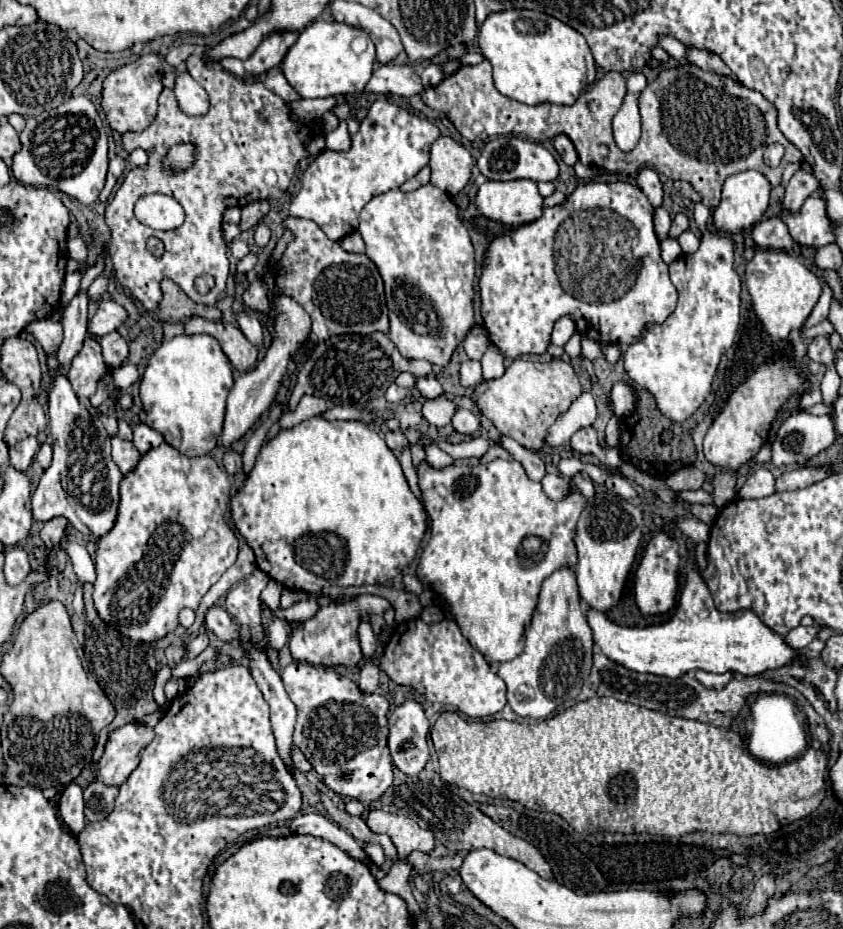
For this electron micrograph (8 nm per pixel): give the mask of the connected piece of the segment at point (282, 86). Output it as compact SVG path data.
M273 67L271 71L267 71L267 79L265 79L265 87L279 93L285 101L299 101L299 93L295 93L295 89L291 89L291 85L287 83L287 79L283 77L281 67Z

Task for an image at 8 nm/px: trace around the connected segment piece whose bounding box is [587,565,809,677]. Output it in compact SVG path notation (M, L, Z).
M687 565L687 583L681 591L677 611L667 623L651 627L621 627L593 609L587 611L587 621L601 651L611 661L621 663L623 667L637 673L681 677L689 671L701 669L707 673L733 671L745 677L753 677L769 669L791 665L791 661L799 661L799 665L807 665L809 661L799 649L791 649L785 637L767 629L767 625L763 625L763 621L759 621L751 609L721 613L713 605L711 593L705 587L699 571L695 571L691 565Z

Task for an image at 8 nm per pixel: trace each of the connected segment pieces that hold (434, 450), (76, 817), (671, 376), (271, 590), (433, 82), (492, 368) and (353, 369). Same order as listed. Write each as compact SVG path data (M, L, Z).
M429 445L429 447L425 447L425 451L427 451L425 461L427 461L427 465L431 465L433 469L443 469L443 467L447 467L447 465L453 463L453 457L449 457L449 455L447 455L445 451L441 451L437 445Z
M75 783L67 785L59 799L59 815L65 821L65 825L77 835L85 827L85 815L83 815L83 789Z
M701 202L695 203L693 212L696 225L702 232L701 247L691 255L681 255L669 265L671 281L679 291L679 303L663 323L653 325L623 353L627 375L639 387L645 387L649 393L653 393L663 415L677 423L691 417L699 409L699 405L709 397L721 355L734 345L740 327L741 278L733 269L733 243L725 233L707 231L704 227L704 218L711 217L709 208Z
M269 579L269 583L267 583L267 587L263 589L263 593L261 593L261 603L265 605L265 607L269 607L271 611L275 611L275 609L279 609L279 599L281 599L281 585L277 583L277 581L273 581L273 579Z
M430 64L420 75L425 88L437 86L443 80L443 74L438 65Z
M489 345L487 353L481 359L481 367L483 367L483 379L491 381L495 377L501 377L505 373L503 367L503 355L499 353L499 349L495 345Z
M347 333L329 337L327 341L321 341L313 349L309 359L303 363L303 369L297 375L297 385L289 397L289 409L295 409L301 397L309 393L333 405L363 407L373 399L383 397L387 393L387 387L403 371L409 371L415 377L425 377L431 373L431 363L405 359L385 333L371 333L371 335Z

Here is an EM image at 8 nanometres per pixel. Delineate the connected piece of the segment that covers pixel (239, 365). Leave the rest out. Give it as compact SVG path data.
M191 317L185 323L185 333L187 335L197 335L197 333L207 333L215 337L225 355L229 357L231 365L239 373L247 373L257 365L257 347L247 341L247 337L241 333L239 327L233 323L221 323L221 321L207 321L203 317Z

